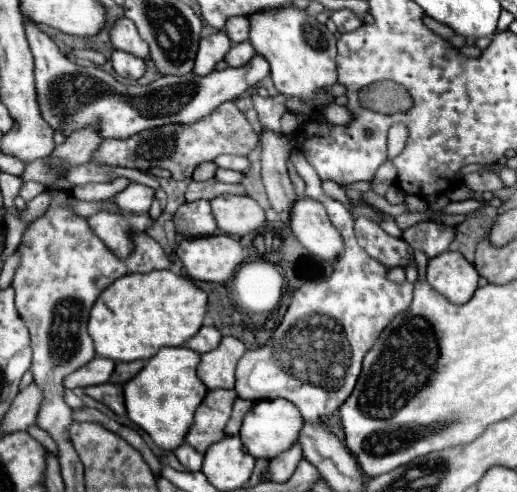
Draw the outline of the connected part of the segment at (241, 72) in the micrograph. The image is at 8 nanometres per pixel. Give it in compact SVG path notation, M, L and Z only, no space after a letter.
M24 18L24 28L36 64L34 74L40 112L52 128L62 128L66 136L88 124L96 126L104 138L132 136L144 128L156 128L160 124L192 124L208 116L208 112L218 104L236 100L250 86L270 74L268 60L254 54L252 62L246 66L214 70L208 76L196 76L190 72L184 76L162 76L148 86L124 86L96 66L80 70L30 18Z

